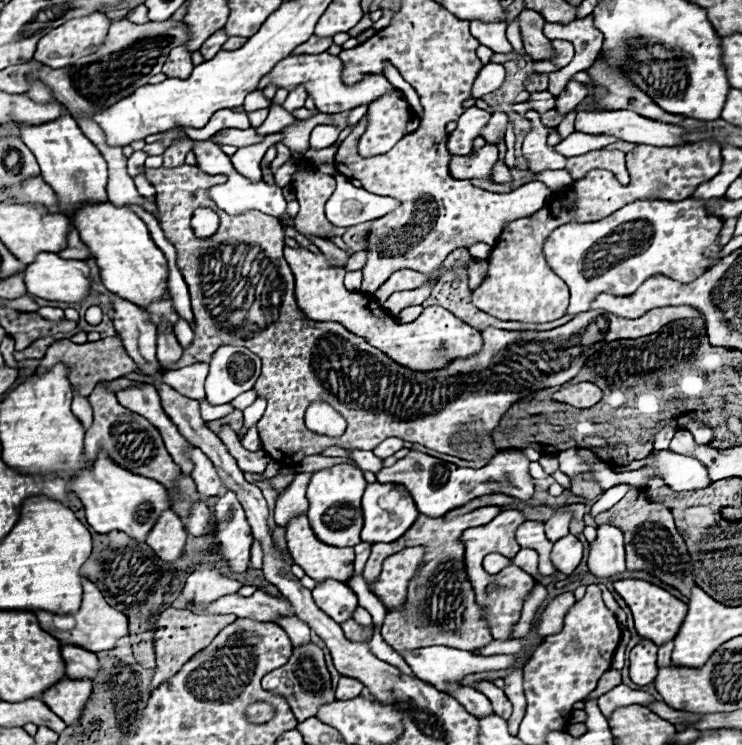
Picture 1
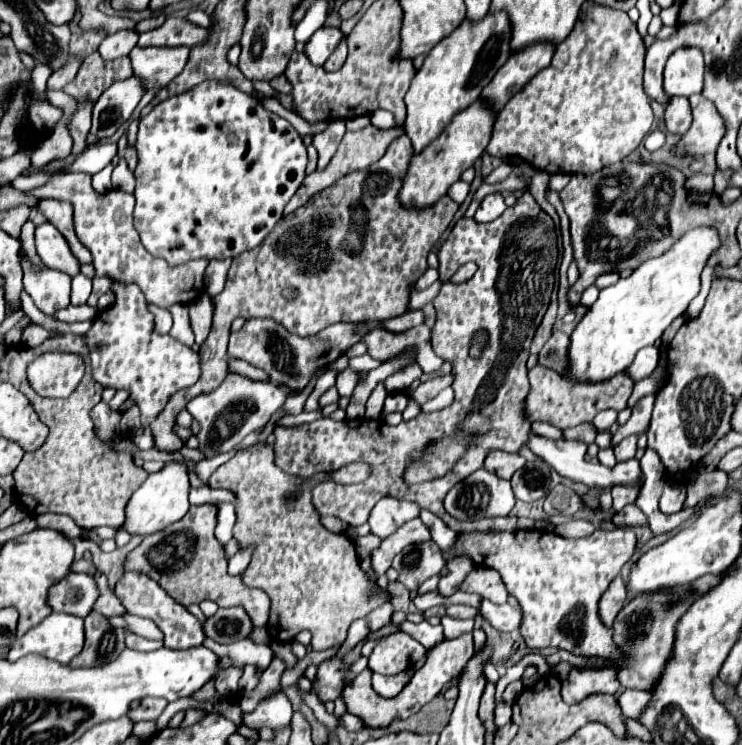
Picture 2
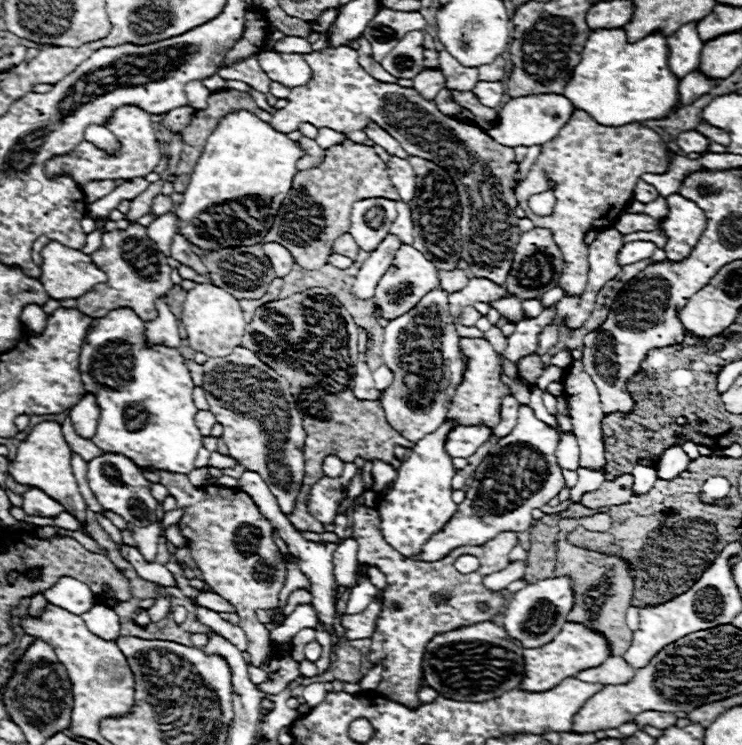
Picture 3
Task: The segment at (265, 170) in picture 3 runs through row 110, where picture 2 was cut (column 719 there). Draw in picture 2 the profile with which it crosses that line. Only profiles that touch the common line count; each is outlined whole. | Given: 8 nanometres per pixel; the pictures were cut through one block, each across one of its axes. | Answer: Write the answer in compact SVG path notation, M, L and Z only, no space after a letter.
M700 226L682 236L678 244L674 244L668 252L664 252L658 258L646 260L642 266L638 266L630 276L618 280L618 284L600 290L598 300L588 308L584 318L578 322L570 336L570 348L568 348L568 360L570 360L570 380L572 382L602 382L610 380L618 372L626 370L636 352L644 346L652 346L656 340L660 340L662 332L680 316L686 312L688 304L698 296L700 292L700 274L708 262L708 258L720 248L720 236L718 230L712 226Z

